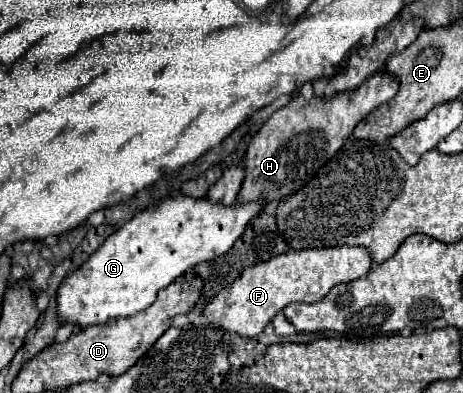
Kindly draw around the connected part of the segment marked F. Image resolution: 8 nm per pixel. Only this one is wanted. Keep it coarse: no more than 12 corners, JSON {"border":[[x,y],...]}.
{"border":[[367,247],[289,251],[245,267],[203,315],[255,337],[289,303],[365,277]]}

